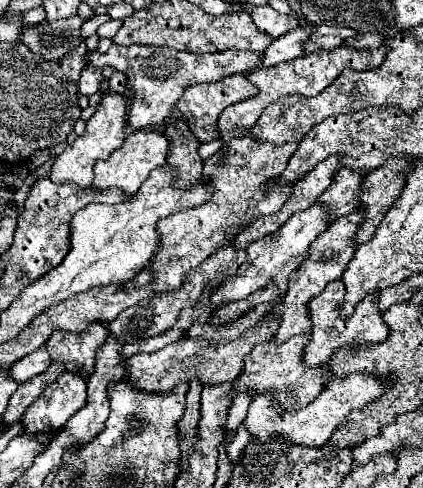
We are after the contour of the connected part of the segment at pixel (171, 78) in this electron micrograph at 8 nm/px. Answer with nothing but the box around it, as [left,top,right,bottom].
[87,43,261,131]

